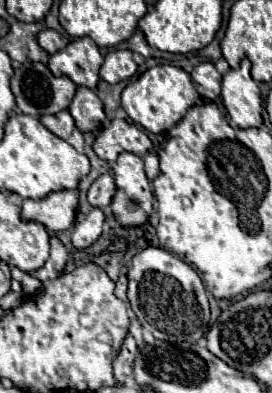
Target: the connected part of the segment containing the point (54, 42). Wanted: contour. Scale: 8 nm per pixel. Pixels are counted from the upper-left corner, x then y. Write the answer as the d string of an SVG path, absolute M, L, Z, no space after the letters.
M46 28L46 30L42 30L42 32L38 34L38 42L40 42L40 46L42 46L48 54L54 54L54 52L62 50L68 40L66 40L64 36L60 36L56 30Z

